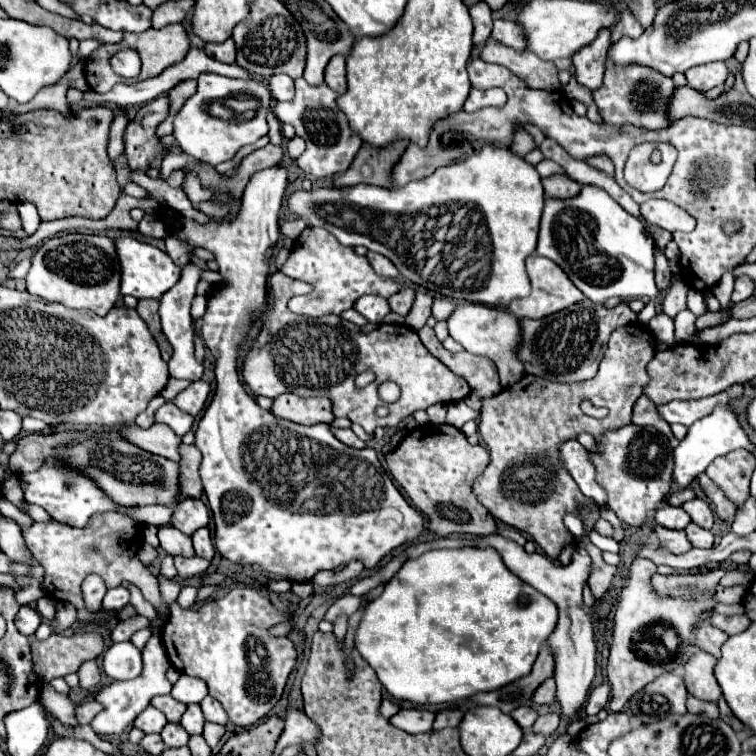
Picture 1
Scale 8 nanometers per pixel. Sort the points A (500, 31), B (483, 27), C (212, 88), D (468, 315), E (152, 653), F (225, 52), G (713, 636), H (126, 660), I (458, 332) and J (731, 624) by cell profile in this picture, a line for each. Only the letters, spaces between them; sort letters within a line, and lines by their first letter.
A
B
C
D I
E
F
G
H
J

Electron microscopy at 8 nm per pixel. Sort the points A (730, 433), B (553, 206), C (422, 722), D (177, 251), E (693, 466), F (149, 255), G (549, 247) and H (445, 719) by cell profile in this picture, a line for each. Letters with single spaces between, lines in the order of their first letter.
A E
B G
C
D
F
H

